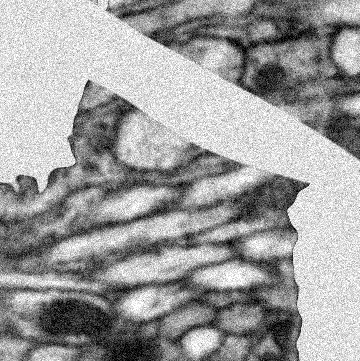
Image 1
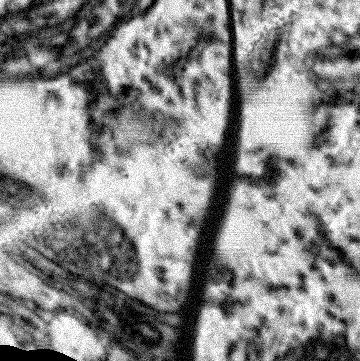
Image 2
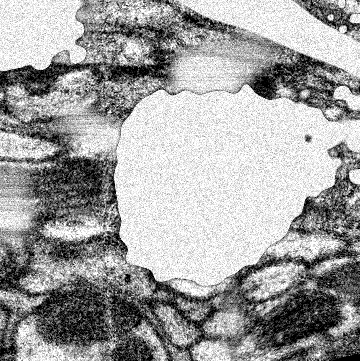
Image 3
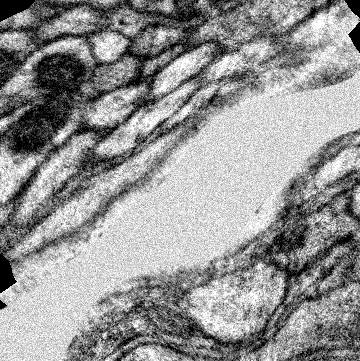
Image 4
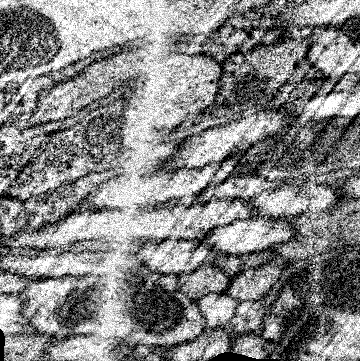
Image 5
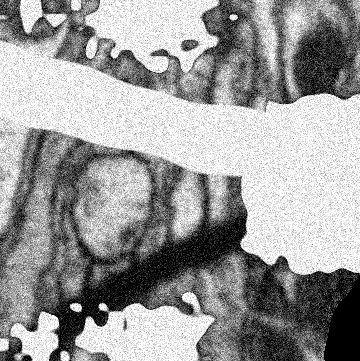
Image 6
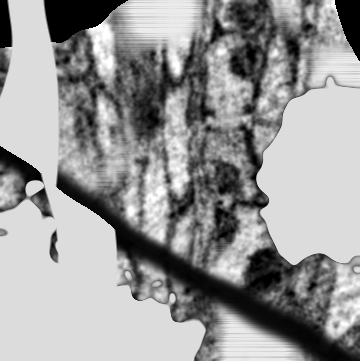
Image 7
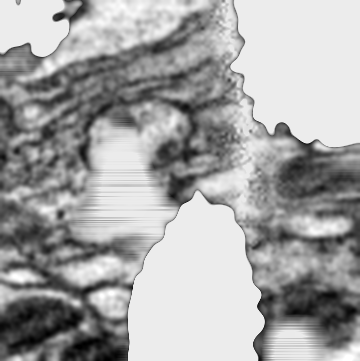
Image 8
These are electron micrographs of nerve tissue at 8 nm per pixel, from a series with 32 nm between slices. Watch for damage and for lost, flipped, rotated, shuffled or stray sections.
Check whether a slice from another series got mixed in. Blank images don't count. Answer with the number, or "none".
2

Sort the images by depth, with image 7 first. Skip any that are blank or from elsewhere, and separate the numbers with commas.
7, 3, 8, 6, 1, 5, 4

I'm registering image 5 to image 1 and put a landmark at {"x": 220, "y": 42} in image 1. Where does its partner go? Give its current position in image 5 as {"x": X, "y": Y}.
{"x": 193, "y": 58}

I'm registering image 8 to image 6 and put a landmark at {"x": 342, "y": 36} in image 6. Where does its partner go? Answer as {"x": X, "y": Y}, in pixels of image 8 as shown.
{"x": 10, "y": 340}

